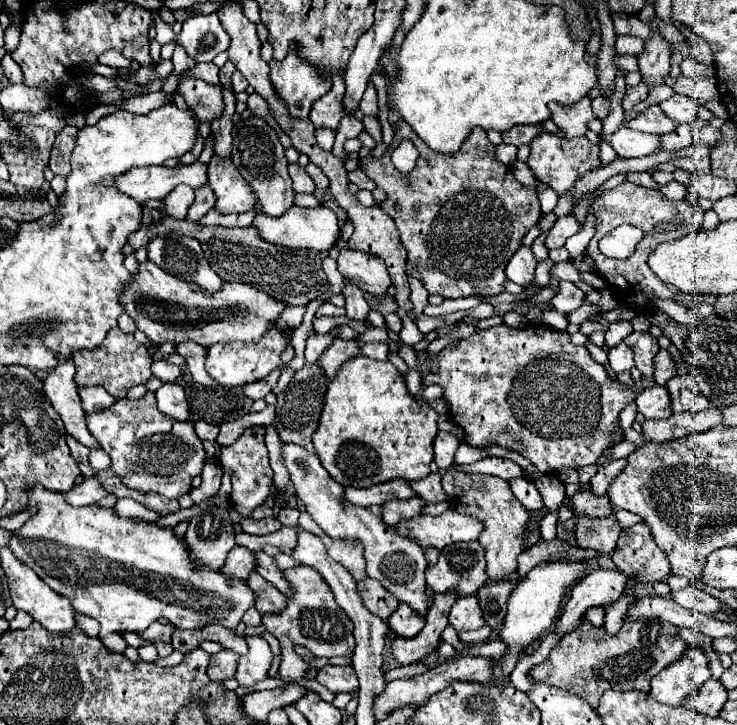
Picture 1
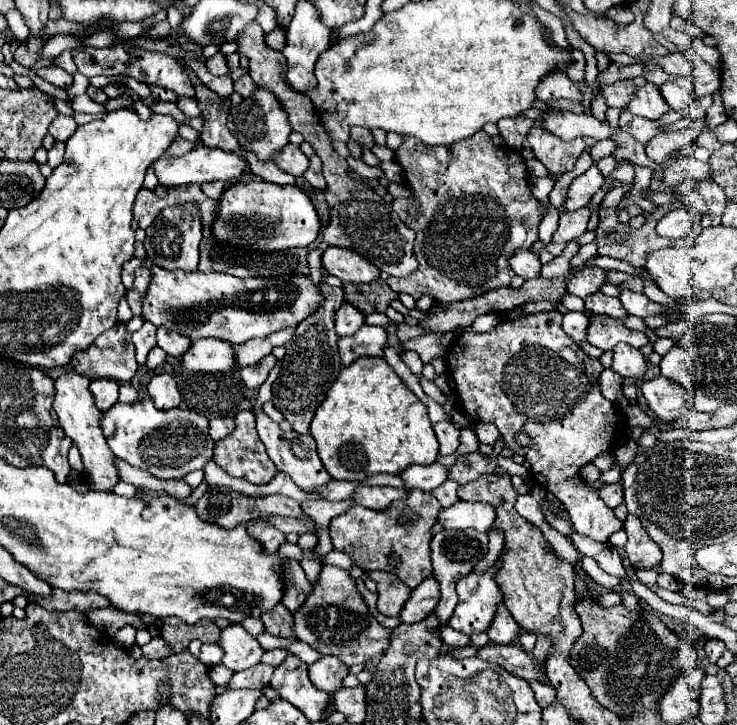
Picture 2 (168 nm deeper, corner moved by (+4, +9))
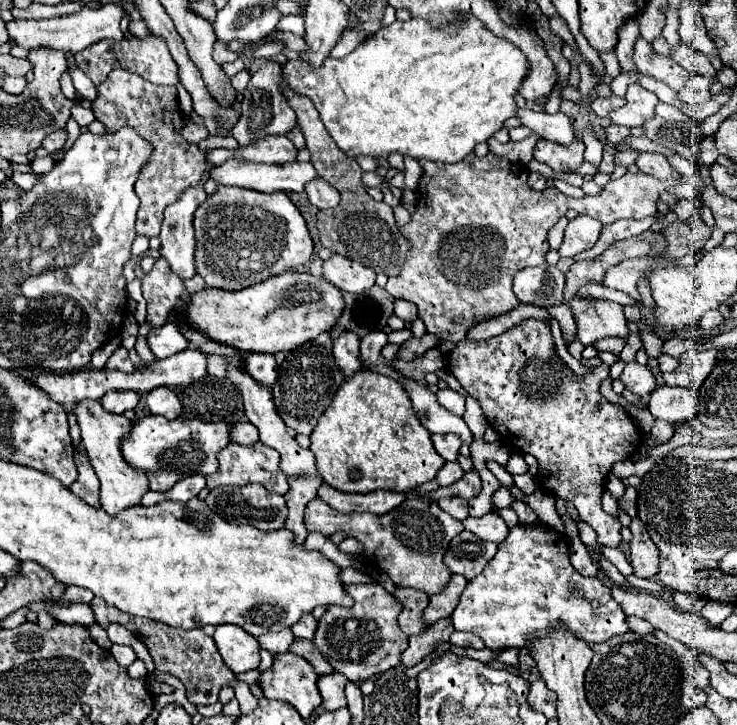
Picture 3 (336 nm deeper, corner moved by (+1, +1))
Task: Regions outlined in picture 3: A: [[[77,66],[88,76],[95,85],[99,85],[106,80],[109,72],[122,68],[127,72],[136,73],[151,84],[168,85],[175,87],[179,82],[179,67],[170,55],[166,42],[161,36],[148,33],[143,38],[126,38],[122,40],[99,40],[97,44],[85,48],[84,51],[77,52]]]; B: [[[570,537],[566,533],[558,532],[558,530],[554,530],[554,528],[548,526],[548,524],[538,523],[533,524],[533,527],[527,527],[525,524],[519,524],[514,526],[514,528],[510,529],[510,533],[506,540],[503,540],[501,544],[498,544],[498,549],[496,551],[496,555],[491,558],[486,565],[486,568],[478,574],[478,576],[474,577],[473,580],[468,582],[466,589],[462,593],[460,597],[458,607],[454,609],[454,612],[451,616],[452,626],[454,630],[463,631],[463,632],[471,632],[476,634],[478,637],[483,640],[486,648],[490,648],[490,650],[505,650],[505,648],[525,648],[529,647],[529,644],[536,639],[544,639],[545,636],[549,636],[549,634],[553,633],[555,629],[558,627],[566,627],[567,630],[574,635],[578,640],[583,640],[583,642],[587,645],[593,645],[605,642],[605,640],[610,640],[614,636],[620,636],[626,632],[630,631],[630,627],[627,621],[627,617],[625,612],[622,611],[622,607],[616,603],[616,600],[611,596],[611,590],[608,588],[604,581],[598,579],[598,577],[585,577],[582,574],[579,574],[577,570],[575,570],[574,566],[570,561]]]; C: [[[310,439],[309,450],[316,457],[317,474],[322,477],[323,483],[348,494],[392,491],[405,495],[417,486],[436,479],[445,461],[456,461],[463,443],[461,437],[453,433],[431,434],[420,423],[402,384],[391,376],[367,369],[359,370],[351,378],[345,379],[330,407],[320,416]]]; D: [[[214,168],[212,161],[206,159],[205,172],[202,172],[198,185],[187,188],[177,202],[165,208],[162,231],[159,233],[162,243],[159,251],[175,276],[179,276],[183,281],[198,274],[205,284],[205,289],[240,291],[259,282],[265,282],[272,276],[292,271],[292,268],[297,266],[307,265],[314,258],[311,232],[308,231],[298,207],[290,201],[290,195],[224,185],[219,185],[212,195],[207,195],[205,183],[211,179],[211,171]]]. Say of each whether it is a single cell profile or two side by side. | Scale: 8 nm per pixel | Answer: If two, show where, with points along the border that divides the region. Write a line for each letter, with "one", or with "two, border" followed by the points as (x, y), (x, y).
A: one
B: one
C: two, border (431, 434), (430, 438), (433, 449), (444, 461)
D: two, border (207, 195), (193, 211), (192, 218), (194, 237), (193, 264), (196, 273)

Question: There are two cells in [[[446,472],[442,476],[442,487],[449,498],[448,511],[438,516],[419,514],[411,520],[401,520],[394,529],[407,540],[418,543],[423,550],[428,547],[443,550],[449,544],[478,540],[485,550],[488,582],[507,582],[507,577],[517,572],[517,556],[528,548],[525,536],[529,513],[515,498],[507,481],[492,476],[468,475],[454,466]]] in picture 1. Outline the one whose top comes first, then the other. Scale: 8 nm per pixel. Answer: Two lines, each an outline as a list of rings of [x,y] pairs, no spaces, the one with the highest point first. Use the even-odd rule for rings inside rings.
[[[454,466],[442,476],[442,487],[449,498],[450,508],[464,515],[478,517],[483,522],[484,530],[478,541],[485,550],[486,573],[488,582],[498,584],[507,582],[511,573],[517,572],[517,556],[526,546],[525,536],[529,523],[529,513],[522,503],[515,498],[507,481],[492,476],[472,476],[459,472]]]
[[[449,508],[442,515],[419,514],[411,520],[401,520],[394,529],[407,540],[418,543],[423,550],[428,547],[443,550],[449,544],[478,540],[484,525],[478,517]]]

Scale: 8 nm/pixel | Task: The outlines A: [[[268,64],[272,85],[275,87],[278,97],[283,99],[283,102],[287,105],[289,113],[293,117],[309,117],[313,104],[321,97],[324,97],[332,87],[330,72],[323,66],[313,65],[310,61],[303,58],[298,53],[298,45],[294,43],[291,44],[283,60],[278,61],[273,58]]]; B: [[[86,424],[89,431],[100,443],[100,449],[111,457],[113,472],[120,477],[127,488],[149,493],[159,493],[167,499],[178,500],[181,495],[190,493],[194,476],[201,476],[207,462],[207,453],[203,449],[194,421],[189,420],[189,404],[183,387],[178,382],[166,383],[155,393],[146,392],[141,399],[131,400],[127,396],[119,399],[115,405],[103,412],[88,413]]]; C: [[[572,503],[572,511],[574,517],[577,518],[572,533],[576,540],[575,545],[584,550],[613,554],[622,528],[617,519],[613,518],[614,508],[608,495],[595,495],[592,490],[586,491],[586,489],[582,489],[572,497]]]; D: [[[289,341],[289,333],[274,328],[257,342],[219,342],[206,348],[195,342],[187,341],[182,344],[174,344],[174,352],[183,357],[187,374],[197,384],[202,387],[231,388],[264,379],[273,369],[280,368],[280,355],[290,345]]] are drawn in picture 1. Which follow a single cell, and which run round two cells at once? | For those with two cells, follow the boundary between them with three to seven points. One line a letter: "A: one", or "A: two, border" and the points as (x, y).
A: one
B: two, border (154, 393), (157, 407), (162, 412), (176, 420), (188, 420)
C: two, border (576, 517), (580, 514), (612, 517)
D: two, border (206, 348), (203, 362), (204, 368), (206, 373), (218, 385)

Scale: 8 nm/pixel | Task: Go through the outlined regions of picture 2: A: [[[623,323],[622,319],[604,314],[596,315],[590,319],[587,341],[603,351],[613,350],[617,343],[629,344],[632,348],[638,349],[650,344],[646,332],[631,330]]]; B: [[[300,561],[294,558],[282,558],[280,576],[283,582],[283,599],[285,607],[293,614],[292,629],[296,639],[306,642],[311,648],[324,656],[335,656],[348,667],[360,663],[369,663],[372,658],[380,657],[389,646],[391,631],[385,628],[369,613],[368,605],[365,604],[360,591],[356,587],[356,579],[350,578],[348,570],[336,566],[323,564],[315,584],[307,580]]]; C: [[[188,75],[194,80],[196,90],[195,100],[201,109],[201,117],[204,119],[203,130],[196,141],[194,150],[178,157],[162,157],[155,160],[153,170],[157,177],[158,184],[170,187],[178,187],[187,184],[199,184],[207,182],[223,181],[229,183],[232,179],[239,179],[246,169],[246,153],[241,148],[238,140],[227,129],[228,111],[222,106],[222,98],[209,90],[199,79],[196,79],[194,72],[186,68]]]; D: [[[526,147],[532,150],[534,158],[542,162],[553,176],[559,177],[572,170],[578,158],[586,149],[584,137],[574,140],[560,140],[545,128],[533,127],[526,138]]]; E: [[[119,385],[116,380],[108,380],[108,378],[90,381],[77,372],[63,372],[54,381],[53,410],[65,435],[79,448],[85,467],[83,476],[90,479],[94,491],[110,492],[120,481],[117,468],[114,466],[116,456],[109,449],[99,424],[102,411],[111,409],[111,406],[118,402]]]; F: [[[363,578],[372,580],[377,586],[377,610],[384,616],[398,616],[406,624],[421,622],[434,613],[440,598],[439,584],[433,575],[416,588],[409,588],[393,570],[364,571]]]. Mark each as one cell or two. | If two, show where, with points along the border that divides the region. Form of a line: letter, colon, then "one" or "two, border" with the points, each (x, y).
A: one
B: two, border (312, 585), (304, 600), (292, 612)
C: two, border (199, 139), (209, 147), (230, 151), (245, 161)
D: one
E: two, border (90, 381), (87, 386), (88, 389), (94, 405), (101, 411)
F: two, border (412, 588), (398, 612), (398, 616)

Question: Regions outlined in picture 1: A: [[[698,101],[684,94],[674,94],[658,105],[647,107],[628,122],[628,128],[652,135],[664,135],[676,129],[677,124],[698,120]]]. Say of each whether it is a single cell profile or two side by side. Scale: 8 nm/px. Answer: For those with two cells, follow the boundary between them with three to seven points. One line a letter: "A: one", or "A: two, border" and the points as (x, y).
A: two, border (658, 104), (667, 115), (677, 123)

